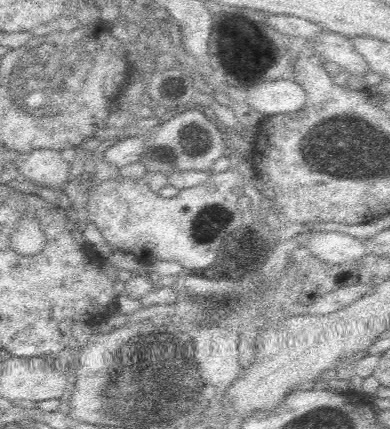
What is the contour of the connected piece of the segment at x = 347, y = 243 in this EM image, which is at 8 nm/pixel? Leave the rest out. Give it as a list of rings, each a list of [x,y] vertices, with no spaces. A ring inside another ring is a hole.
[[[303,232],[297,238],[304,248],[316,252],[316,256],[324,262],[346,262],[352,260],[354,256],[360,258],[364,256],[364,246],[360,240],[354,242],[352,246],[352,236],[348,234],[338,234],[338,232]]]

